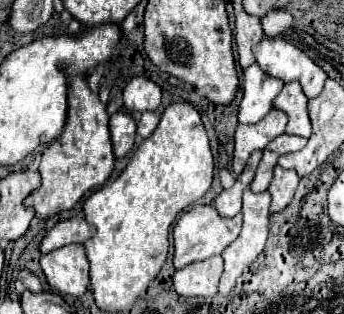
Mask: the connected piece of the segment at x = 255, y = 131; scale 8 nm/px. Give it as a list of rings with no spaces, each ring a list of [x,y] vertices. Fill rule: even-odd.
[[[275,108],[257,124],[239,124],[235,132],[233,172],[241,174],[251,152],[263,150],[263,146],[267,146],[273,138],[285,132],[285,126],[287,126],[287,114]]]

